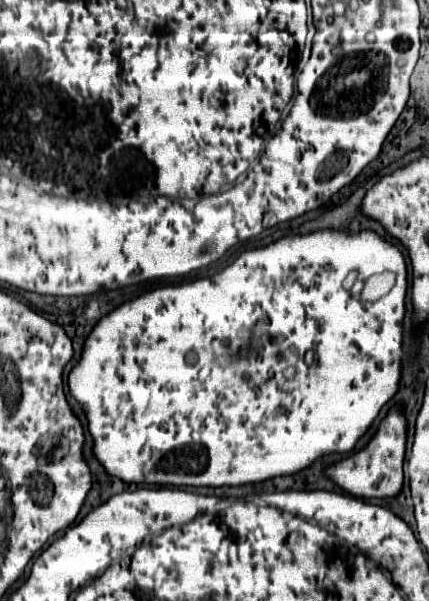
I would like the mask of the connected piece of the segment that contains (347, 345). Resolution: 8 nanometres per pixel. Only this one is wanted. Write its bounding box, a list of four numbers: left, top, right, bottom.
[68,231,406,487]

